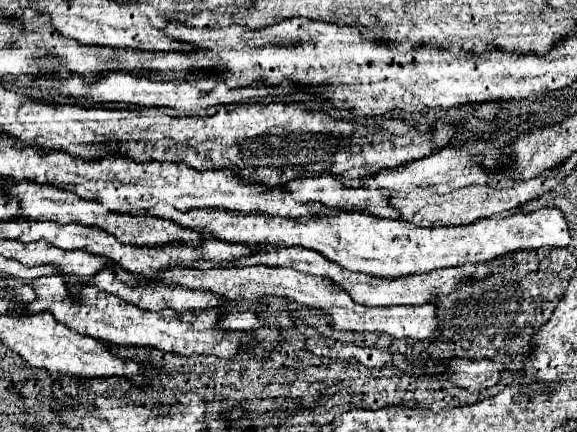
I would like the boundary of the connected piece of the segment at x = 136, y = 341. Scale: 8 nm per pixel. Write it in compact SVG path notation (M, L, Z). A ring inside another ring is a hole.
M42 276L36 278L32 286L38 298L28 306L30 312L50 310L58 320L66 322L74 332L92 336L96 340L114 342L118 346L150 346L150 348L160 348L164 352L176 352L182 356L214 354L230 358L238 354L238 350L242 348L242 344L236 340L216 340L216 330L214 330L216 326L204 326L204 322L188 324L178 316L164 318L158 312L148 312L134 304L122 302L118 296L104 294L96 286L88 284L82 286L82 298L78 298L78 302L70 298L70 288L66 286L66 280L62 276Z

